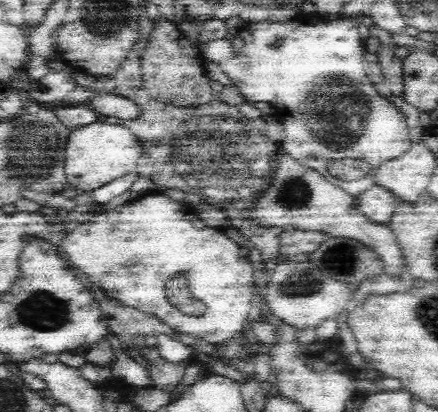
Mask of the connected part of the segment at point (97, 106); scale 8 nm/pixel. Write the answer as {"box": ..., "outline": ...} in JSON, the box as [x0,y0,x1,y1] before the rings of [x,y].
{"box":[89,92,142,121],"outline":[[[101,92],[89,105],[103,118],[115,116],[122,120],[133,121],[142,116],[141,105],[122,95]]]}

